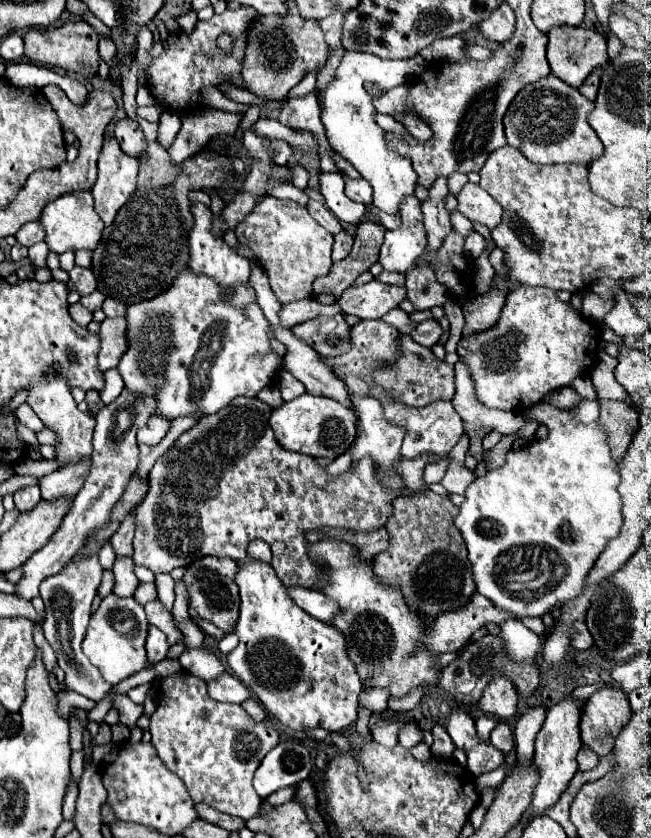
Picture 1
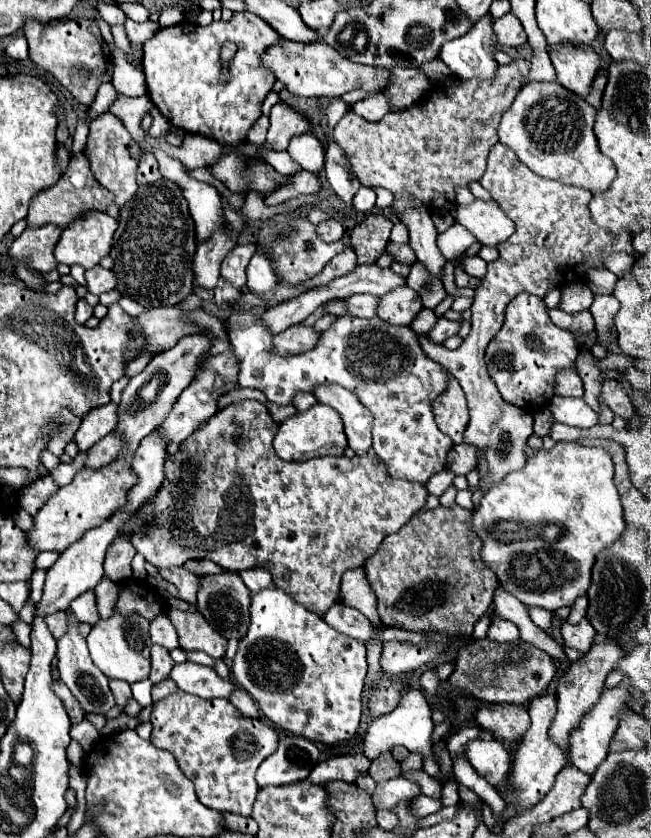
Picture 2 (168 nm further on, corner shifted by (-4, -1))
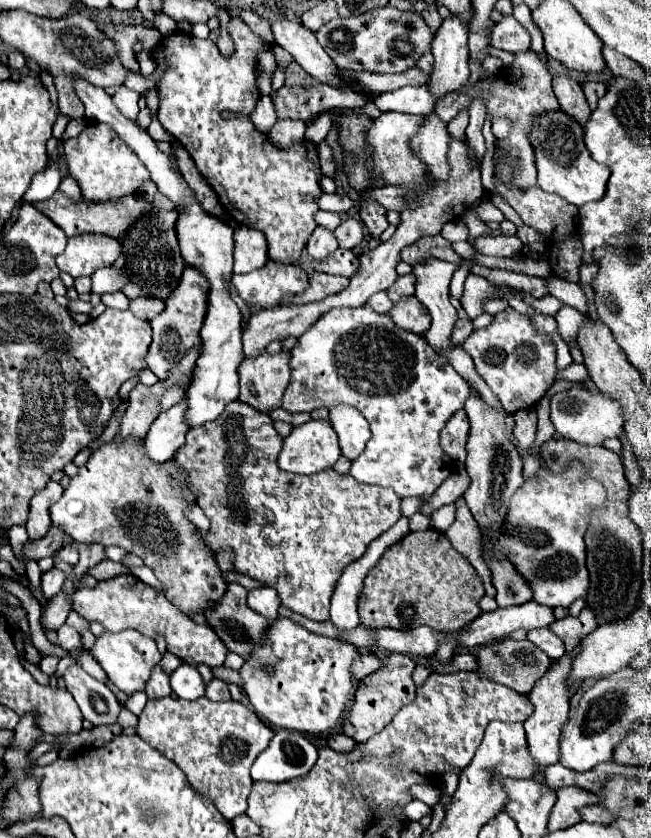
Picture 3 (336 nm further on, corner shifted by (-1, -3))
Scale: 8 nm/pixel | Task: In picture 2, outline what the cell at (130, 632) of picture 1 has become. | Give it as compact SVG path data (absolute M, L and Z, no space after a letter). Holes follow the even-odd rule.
M113 609L113 615L109 619L99 619L91 633L87 635L87 645L93 663L109 677L109 679L123 679L127 683L143 681L149 677L149 621L145 617L139 617L139 613L121 615L117 609Z

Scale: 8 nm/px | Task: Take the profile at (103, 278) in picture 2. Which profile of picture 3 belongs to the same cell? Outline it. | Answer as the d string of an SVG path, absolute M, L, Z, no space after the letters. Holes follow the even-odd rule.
M102 267L92 275L92 293L114 293L120 291L128 283L128 277L124 271L116 267Z

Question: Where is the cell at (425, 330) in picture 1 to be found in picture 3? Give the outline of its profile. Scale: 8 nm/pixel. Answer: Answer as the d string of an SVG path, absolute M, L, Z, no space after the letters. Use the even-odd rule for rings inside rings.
M458 319L456 327L454 327L454 333L452 333L452 341L462 345L462 343L470 337L470 333L472 333L472 331L474 331L474 327L472 327L472 321L470 321L470 319L466 319L466 321Z

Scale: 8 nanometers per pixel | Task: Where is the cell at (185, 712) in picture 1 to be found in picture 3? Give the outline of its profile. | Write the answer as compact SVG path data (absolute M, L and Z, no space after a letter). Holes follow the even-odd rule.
M172 697L148 701L140 713L136 733L166 759L174 761L186 773L192 789L210 797L228 821L246 811L246 799L252 787L250 767L274 735L250 707L238 701L214 703L206 697L196 701Z

